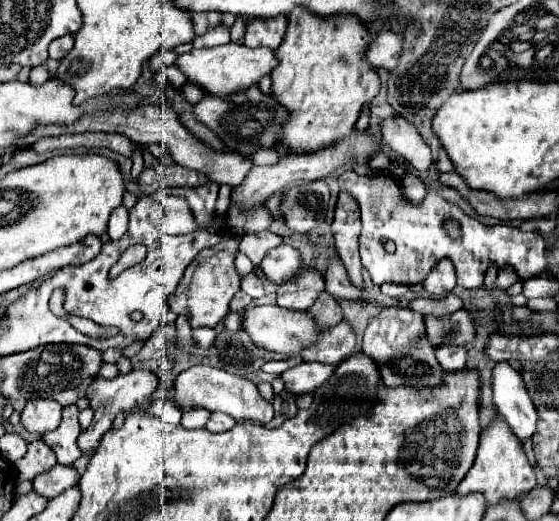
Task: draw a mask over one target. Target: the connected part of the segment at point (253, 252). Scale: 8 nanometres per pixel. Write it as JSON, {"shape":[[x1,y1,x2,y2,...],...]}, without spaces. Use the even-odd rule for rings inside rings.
{"shape":[[271,231,245,233,245,235,241,237,239,251,245,253,245,255,253,261,255,267,259,267,261,261,265,259,265,255,267,255,271,249,275,249,275,247,279,247,279,245,283,245,283,243,285,243,283,237,279,237,279,235,271,233]]}

